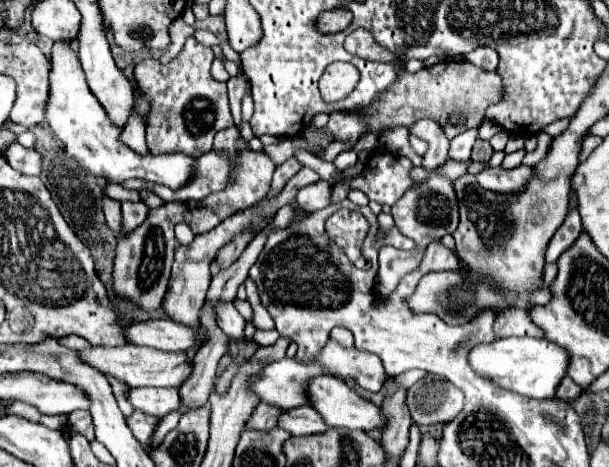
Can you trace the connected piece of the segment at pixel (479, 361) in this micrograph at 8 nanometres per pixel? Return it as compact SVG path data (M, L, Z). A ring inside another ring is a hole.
M501 338L489 344L479 344L469 352L469 364L475 374L489 378L493 384L503 386L503 390L513 390L525 398L545 400L553 398L557 384L565 376L567 352L543 338Z

